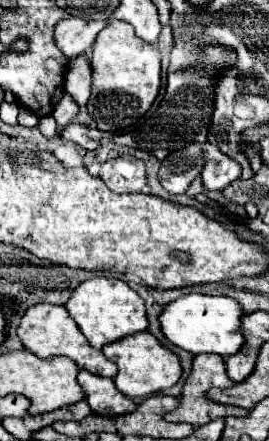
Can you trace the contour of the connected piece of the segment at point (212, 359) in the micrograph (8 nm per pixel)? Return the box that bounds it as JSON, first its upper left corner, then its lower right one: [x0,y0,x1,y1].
[163,354,249,425]

